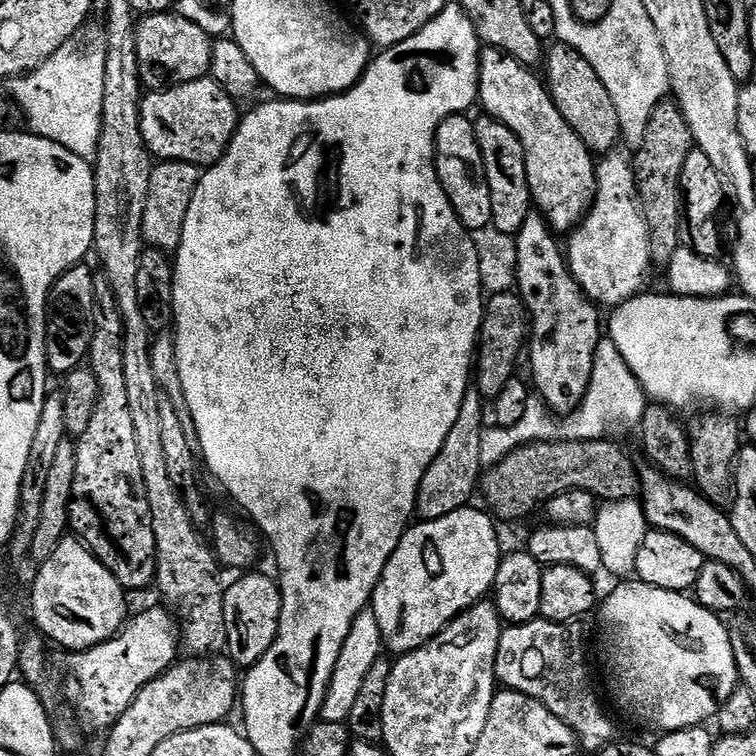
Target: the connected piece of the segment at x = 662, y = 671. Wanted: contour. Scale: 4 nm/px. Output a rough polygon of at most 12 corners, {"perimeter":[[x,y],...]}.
{"perimeter":[[635,578],[598,608],[617,706],[707,725],[740,678],[727,623]]}

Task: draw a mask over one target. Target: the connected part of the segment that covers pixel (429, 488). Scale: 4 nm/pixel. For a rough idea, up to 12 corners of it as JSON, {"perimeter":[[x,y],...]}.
{"perimeter":[[470,390],[420,483],[421,521],[465,507],[482,484],[484,397]]}

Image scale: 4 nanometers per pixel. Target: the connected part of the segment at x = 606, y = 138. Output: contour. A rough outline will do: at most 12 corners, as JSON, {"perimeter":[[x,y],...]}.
{"perimeter":[[559,42],[546,87],[588,151],[621,143],[620,119],[594,66]]}

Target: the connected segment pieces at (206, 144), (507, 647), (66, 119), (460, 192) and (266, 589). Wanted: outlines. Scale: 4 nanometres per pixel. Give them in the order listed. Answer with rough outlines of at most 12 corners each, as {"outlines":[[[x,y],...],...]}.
{"outlines":[[[211,78],[152,90],[142,138],[157,161],[211,166],[241,122]],[[579,623],[505,627],[496,678],[599,753],[616,728]],[[65,44],[11,81],[33,136],[92,162],[108,45]],[[464,114],[436,131],[436,179],[469,233],[491,225],[494,202]],[[268,576],[224,590],[227,655],[253,668],[276,641],[284,603]]]}

